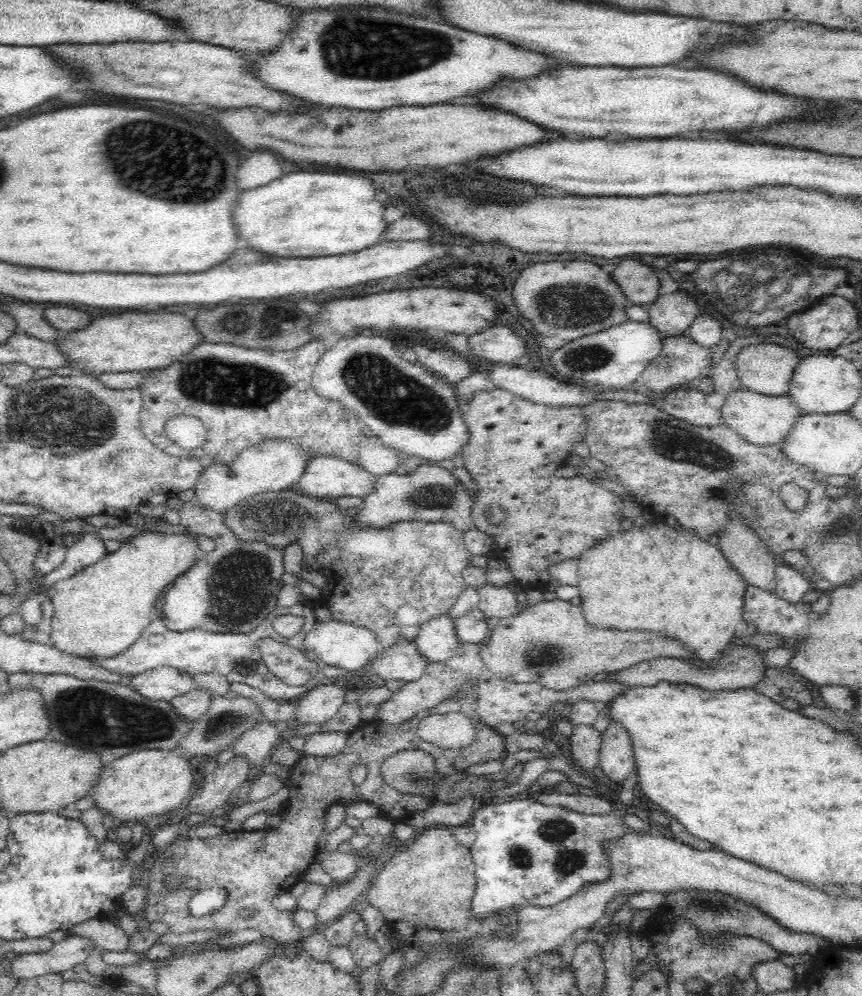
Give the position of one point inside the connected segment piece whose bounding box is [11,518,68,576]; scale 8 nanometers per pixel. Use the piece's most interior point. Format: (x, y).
(50, 555)

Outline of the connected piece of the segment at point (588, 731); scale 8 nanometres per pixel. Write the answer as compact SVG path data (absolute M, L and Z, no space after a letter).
M574 725L570 739L571 760L578 762L578 768L593 770L599 762L601 733L594 725Z

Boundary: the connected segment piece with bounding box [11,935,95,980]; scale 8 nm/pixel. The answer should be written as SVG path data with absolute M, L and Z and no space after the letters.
M66 935L66 938L54 943L46 952L18 954L11 961L11 974L20 980L44 973L61 973L84 963L94 947L95 944L87 938Z

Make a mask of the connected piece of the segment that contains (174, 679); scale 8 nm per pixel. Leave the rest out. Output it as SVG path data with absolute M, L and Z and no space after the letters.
M160 666L128 678L129 685L150 700L168 701L194 689L193 677L176 668Z

